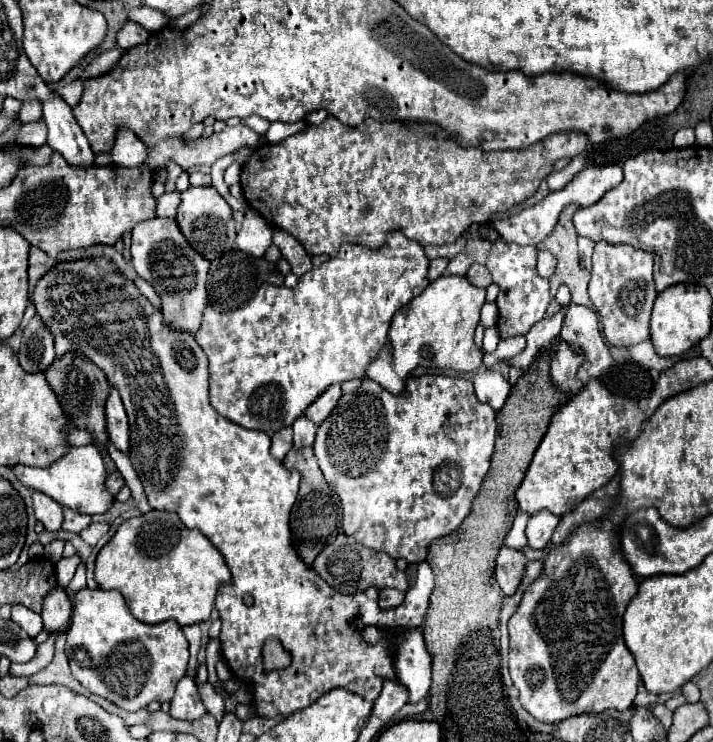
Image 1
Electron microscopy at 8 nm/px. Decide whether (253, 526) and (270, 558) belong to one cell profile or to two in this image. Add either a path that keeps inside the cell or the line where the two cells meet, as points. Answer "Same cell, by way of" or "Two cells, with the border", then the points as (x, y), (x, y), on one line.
Same cell, by way of (267, 542)

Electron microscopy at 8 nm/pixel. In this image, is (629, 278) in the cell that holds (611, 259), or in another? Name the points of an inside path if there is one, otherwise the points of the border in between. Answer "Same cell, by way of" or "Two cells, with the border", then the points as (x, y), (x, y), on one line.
Same cell, by way of (626, 263)

